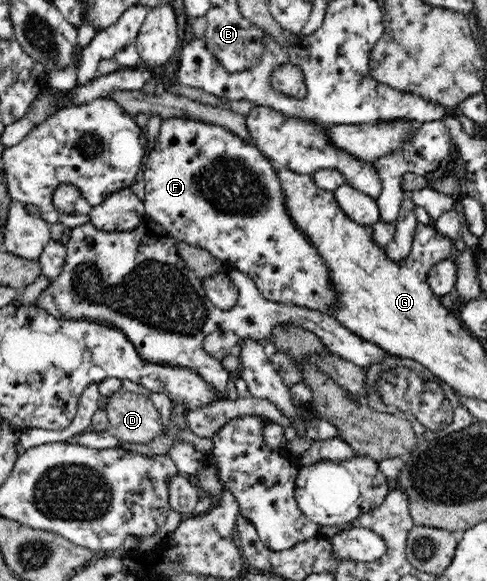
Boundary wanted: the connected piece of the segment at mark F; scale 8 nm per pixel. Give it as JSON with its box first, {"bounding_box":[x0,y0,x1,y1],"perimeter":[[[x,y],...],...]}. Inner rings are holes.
{"bounding_box":[142,117,339,317],"perimeter":[[[171,117],[162,120],[159,136],[157,136],[153,150],[149,151],[149,157],[144,167],[146,186],[145,197],[142,202],[144,203],[145,212],[153,221],[163,226],[163,229],[167,230],[173,238],[194,247],[207,249],[215,258],[233,263],[235,269],[251,278],[259,289],[259,292],[271,302],[282,302],[289,306],[302,306],[303,308],[318,310],[321,314],[333,317],[333,312],[335,312],[335,307],[333,306],[339,300],[339,295],[335,293],[335,289],[331,289],[331,279],[329,279],[330,275],[327,264],[324,263],[319,251],[317,251],[317,247],[307,237],[303,236],[303,233],[299,231],[299,227],[291,219],[291,215],[287,213],[284,193],[279,182],[279,177],[277,177],[277,167],[274,167],[272,162],[254,144],[242,140],[239,136],[223,128],[223,126],[195,121],[195,119]]]}

